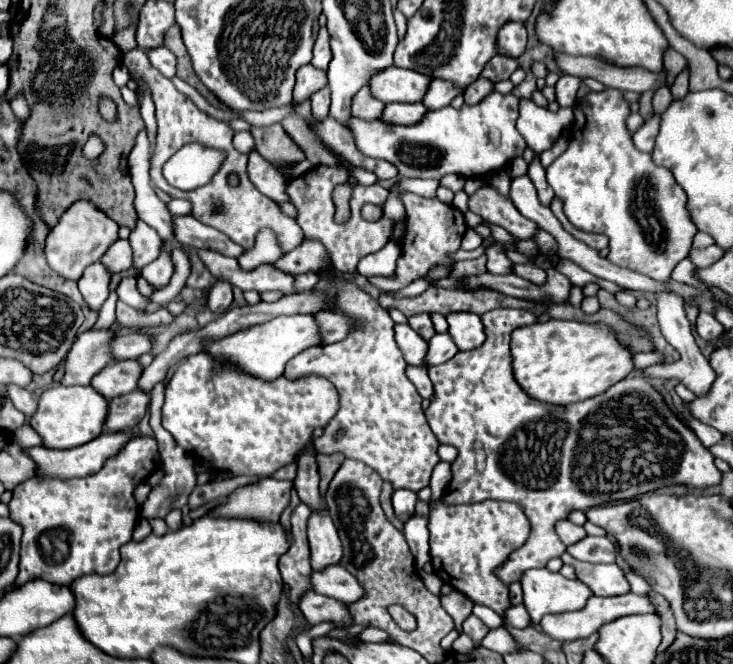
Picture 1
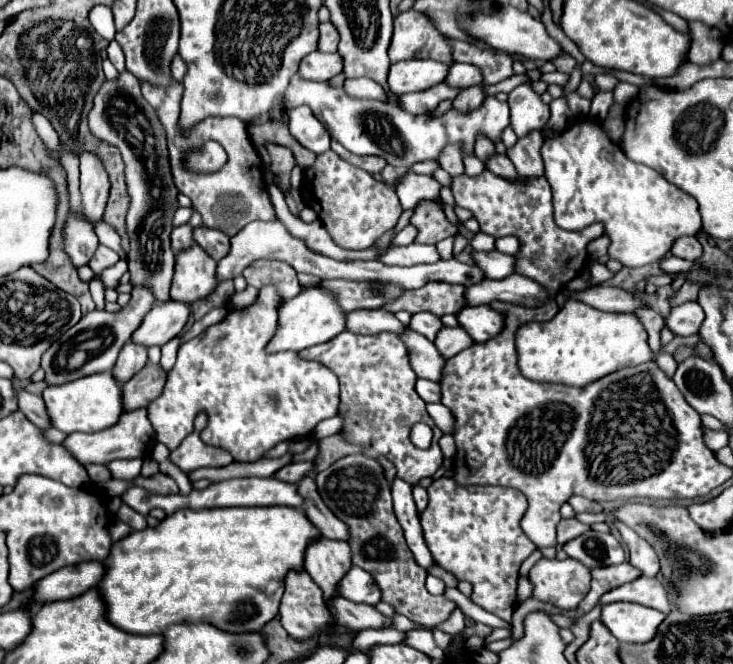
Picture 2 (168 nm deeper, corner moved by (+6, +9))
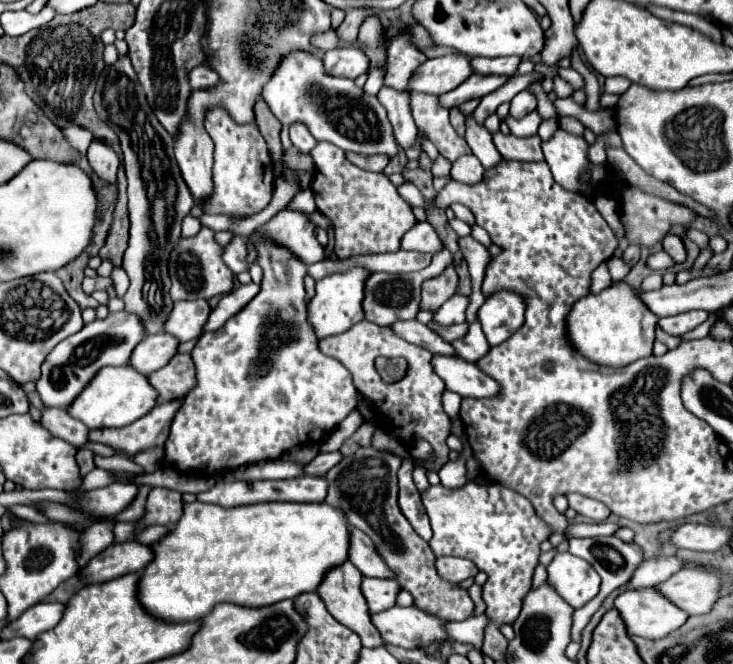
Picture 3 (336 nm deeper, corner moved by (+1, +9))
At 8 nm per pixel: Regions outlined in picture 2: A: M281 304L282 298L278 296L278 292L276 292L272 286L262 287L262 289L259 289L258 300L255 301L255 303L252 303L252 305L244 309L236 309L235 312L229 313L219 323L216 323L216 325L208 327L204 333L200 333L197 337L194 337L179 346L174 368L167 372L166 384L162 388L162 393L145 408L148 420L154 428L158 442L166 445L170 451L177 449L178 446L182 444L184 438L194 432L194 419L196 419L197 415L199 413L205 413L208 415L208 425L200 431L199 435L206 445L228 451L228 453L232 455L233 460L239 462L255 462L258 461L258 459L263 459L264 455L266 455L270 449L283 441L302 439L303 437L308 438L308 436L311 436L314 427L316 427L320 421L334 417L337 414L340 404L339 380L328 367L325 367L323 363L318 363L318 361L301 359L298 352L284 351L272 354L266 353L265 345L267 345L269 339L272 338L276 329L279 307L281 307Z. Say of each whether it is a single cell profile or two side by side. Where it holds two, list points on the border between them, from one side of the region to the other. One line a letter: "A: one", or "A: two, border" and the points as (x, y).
A: one

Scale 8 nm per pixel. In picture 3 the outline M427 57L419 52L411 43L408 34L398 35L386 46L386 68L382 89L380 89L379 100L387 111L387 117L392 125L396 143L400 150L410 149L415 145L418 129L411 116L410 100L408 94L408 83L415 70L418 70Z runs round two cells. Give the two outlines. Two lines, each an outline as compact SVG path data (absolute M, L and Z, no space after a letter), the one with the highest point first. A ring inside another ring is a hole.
M408 34L398 35L386 46L384 87L408 92L408 83L427 57L411 43Z
M382 86L379 94L380 103L387 111L396 143L400 150L410 149L415 145L418 129L411 116L409 94Z

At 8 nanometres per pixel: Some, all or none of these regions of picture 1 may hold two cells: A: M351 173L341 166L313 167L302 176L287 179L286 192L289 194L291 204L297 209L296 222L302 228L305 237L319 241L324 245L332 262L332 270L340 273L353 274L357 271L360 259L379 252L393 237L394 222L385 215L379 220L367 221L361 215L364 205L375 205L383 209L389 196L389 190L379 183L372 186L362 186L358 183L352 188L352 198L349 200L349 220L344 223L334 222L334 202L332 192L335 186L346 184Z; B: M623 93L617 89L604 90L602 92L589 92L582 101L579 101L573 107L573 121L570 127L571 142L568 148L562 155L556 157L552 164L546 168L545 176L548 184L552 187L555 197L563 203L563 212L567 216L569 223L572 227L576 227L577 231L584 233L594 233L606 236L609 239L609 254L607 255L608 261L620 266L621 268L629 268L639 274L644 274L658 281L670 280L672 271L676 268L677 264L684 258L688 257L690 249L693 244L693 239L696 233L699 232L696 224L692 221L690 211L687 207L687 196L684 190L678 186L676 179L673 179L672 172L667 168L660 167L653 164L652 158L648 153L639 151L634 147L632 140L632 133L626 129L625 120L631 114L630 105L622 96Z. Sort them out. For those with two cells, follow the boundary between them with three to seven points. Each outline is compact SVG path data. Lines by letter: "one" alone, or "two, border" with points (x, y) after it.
A: one
B: one

